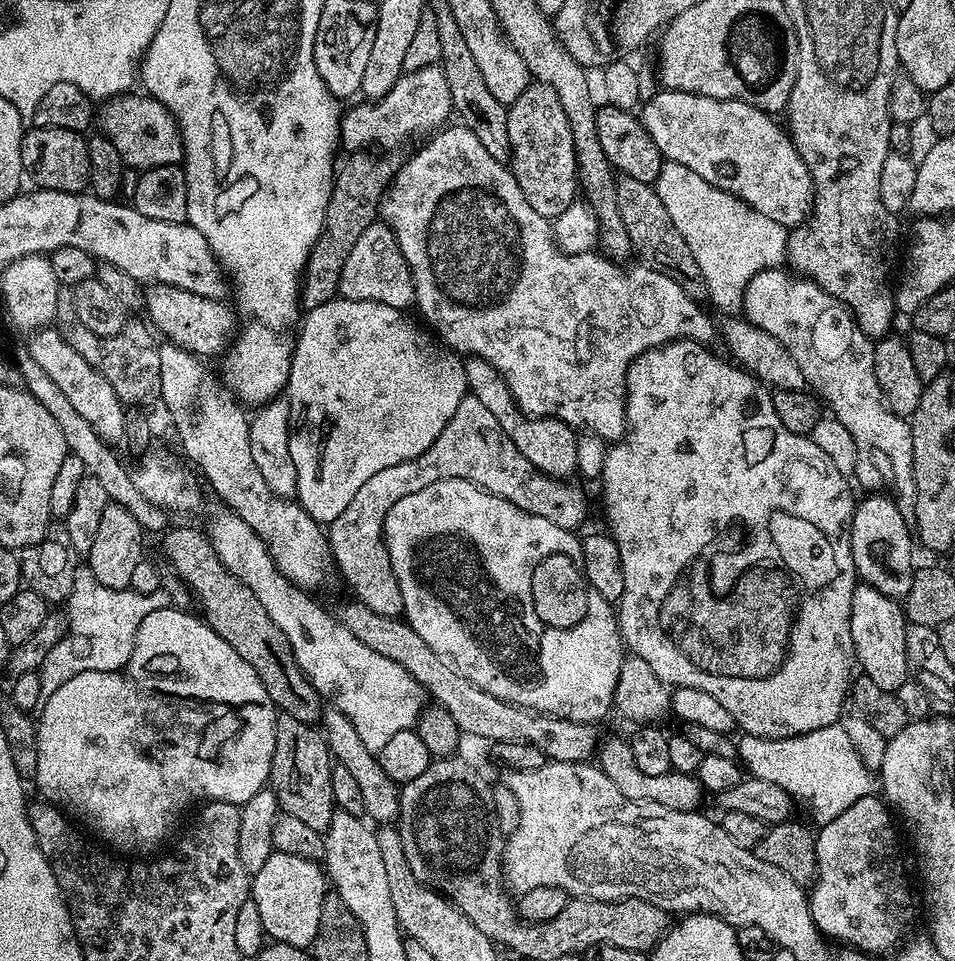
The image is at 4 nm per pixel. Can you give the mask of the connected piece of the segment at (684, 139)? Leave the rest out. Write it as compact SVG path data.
M671 90L657 91L655 96L643 101L642 107L644 109L638 112L640 121L644 123L650 138L654 138L654 144L665 161L694 170L694 174L706 178L706 182L758 210L758 214L766 214L766 218L778 222L783 228L796 228L812 215L812 202L816 198L812 171L806 162L802 162L791 135L781 125L780 129L769 113L746 102L706 98L702 94Z

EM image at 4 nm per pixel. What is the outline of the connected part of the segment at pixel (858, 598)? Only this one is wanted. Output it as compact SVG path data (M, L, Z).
M857 583L850 602L850 638L856 651L855 663L859 671L869 676L882 690L896 693L910 679L908 655L906 654L906 630L908 617L901 601L892 600L874 586Z

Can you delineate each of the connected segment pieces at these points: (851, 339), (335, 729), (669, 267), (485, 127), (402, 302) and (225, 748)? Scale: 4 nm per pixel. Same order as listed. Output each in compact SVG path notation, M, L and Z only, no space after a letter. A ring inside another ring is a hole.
M783 267L767 268L750 278L744 295L743 319L774 334L790 350L790 358L798 362L805 385L823 401L831 416L850 430L854 446L858 446L855 483L868 488L864 490L883 490L895 500L902 515L915 517L912 425L905 417L894 414L884 400L874 374L873 337L860 329L851 308L834 298L834 294L822 290L806 276L784 271Z
M328 706L321 711L318 724L333 761L339 767L350 770L350 775L357 780L358 787L362 789L363 815L373 816L378 822L377 825L380 826L388 826L399 821L401 785L395 784L390 774L382 770L377 753L366 750L366 746L362 746L362 738L358 738L354 726L350 726L350 718L346 718L342 710Z
M621 175L616 181L616 193L618 210L622 214L626 234L630 234L635 255L643 263L672 276L674 282L678 282L678 286L686 290L691 300L703 301L708 295L706 278L702 278L702 269L699 268L690 246L686 246L686 238L682 238L674 222L670 222L670 214L666 214L666 206L662 206L662 198L658 198L655 187L646 182L638 182L638 178Z
M446 6L435 9L436 25L438 26L438 42L440 43L439 68L444 72L446 85L450 88L450 98L452 99L452 111L456 116L460 115L459 123L465 128L469 128L482 142L483 148L489 152L490 158L498 162L508 164L512 158L510 137L507 130L508 109L505 105L490 94L482 73L478 70L478 65L466 47L466 42L462 39L462 32L458 30L458 22L454 22L454 14Z
M377 222L362 230L362 238L354 242L354 250L350 250L340 271L339 295L345 300L373 300L401 310L413 307L416 291L412 275L389 225Z
M169 606L146 614L138 626L136 644L124 668L116 672L76 674L54 691L48 700L43 701L38 712L38 770L34 783L37 790L44 795L41 797L47 803L63 810L73 821L83 825L93 837L108 836L109 842L116 846L117 853L131 852L134 855L131 857L134 858L140 858L143 852L154 851L171 834L172 827L179 822L180 815L191 804L199 805L201 802L213 800L237 806L245 804L250 802L250 798L254 798L254 794L258 794L258 790L266 787L272 775L278 709L273 704L270 694L266 694L262 678L254 674L254 666L244 661L238 655L238 650L234 650L234 646L226 642L226 638L222 638L210 625L205 624L199 615L191 616L184 611L188 610L180 606Z

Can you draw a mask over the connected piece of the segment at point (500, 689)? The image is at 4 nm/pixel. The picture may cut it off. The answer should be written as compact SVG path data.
M439 480L430 486L422 486L422 490L410 494L406 498L398 498L398 502L394 502L394 506L390 506L384 519L384 545L390 556L390 566L398 578L398 590L402 590L403 619L408 621L414 634L418 634L418 638L422 638L422 642L426 642L426 646L430 646L430 650L434 650L434 654L438 654L453 668L457 668L463 676L470 678L470 682L474 682L474 686L486 690L486 694L494 694L494 698L502 698L511 704L529 708L532 712L544 712L548 716L573 720L576 724L591 724L600 722L608 711L613 711L619 668L626 657L624 642L620 639L617 613L609 600L602 598L602 594L598 594L598 590L594 590L594 586L586 584L584 594L590 602L590 616L585 621L581 621L580 628L572 628L572 632L555 632L552 626L540 624L540 620L536 620L537 609L532 608L532 592L528 592L528 585L533 584L532 576L536 564L540 564L540 560L545 561L551 555L570 558L573 565L583 569L582 540L579 535L577 537L576 535L575 531L562 526L554 526L554 522L550 522L538 514L518 510L518 506L506 502L506 498L498 498L498 494L490 494L483 486L472 484L468 480Z

